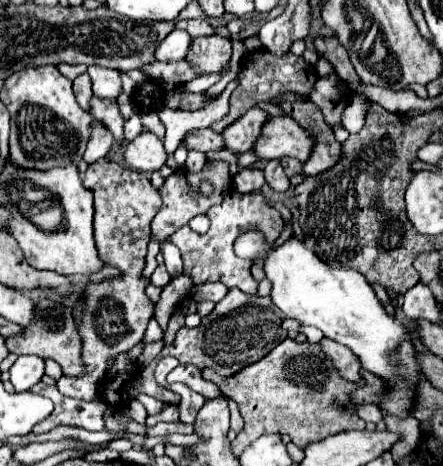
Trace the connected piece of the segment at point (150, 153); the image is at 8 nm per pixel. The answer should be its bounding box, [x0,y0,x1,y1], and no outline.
[124,131,166,171]

